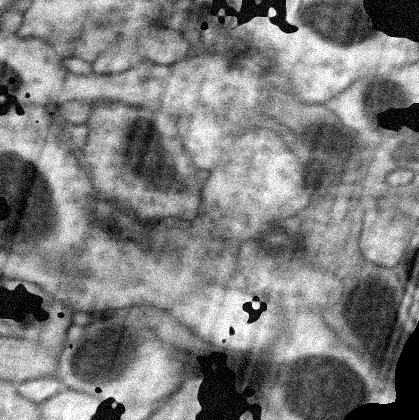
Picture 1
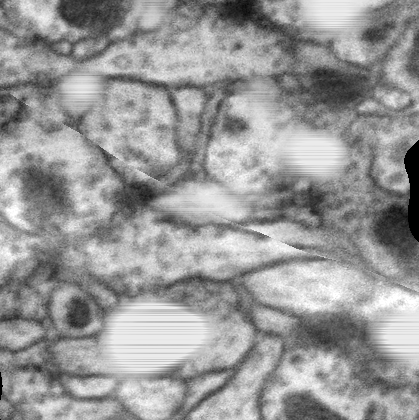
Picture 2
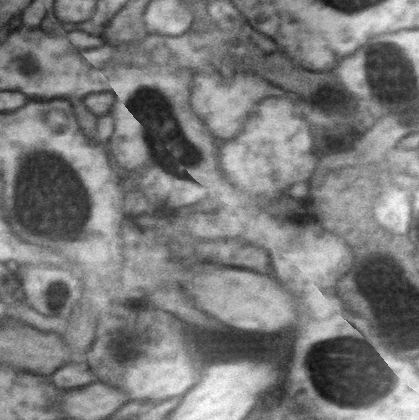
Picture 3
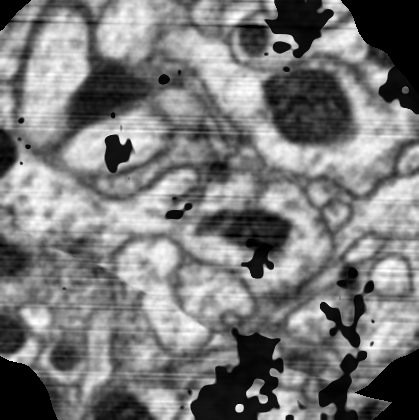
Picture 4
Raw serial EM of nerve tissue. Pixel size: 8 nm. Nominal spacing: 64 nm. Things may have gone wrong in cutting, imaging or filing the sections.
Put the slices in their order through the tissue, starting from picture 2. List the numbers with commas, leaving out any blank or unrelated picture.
2, 1, 3, 4

